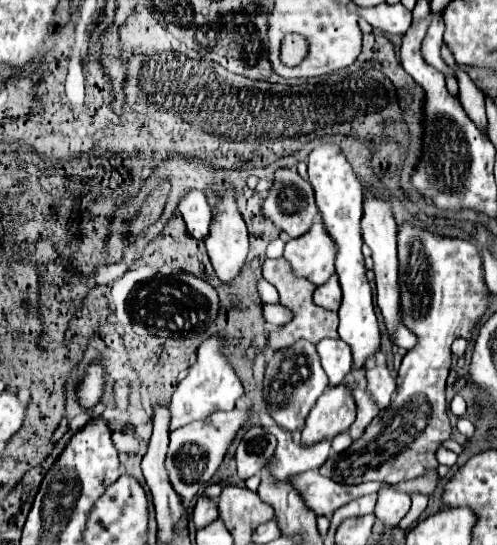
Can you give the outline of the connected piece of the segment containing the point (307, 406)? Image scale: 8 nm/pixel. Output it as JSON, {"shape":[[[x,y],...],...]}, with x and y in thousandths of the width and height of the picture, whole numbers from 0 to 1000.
{"shape":[[[604,622],[584,637],[559,640],[535,673],[531,732],[535,732],[539,754],[547,769],[579,791],[604,787],[612,780],[628,743],[652,721],[656,710],[660,710],[660,692],[644,670],[636,633],[624,626]]]}

